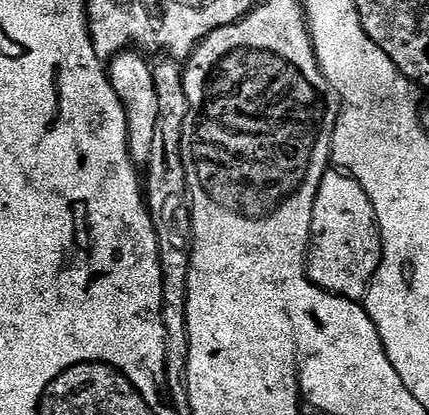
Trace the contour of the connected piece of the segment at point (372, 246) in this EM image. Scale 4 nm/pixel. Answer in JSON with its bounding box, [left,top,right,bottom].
[307,169,383,302]

